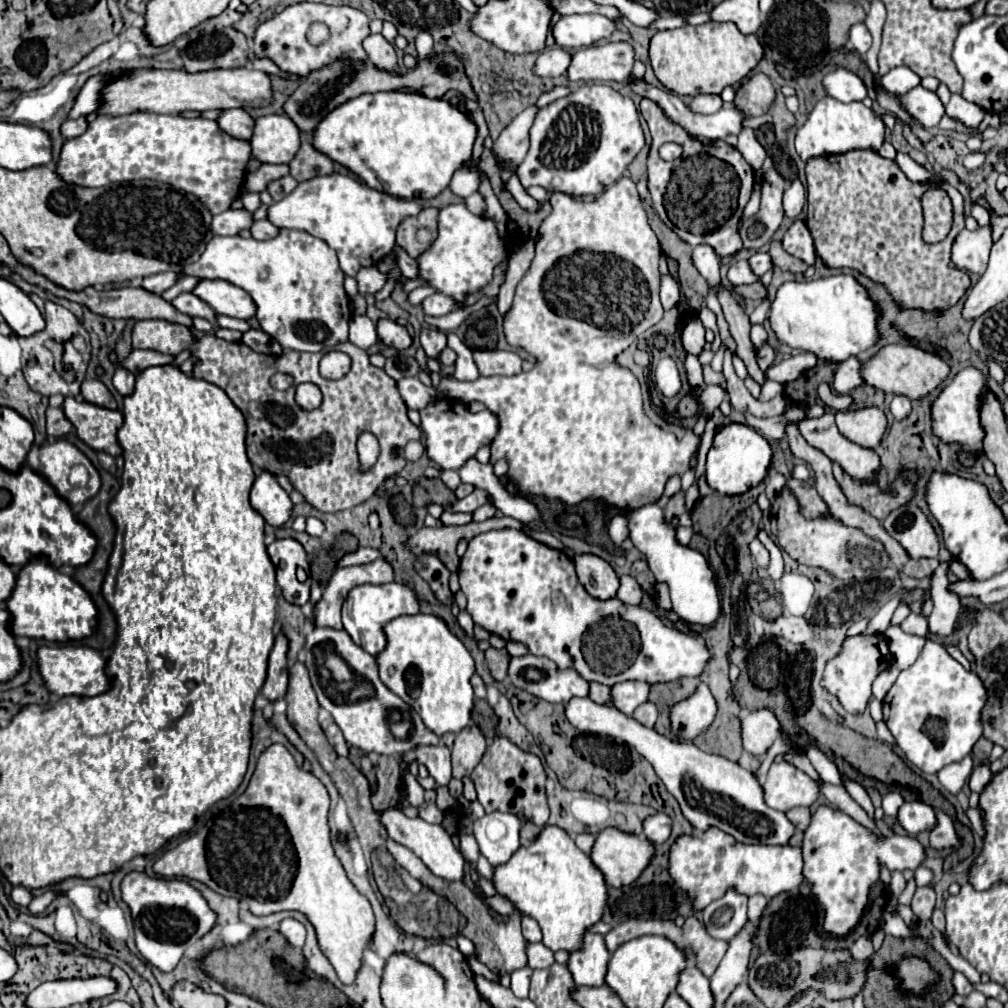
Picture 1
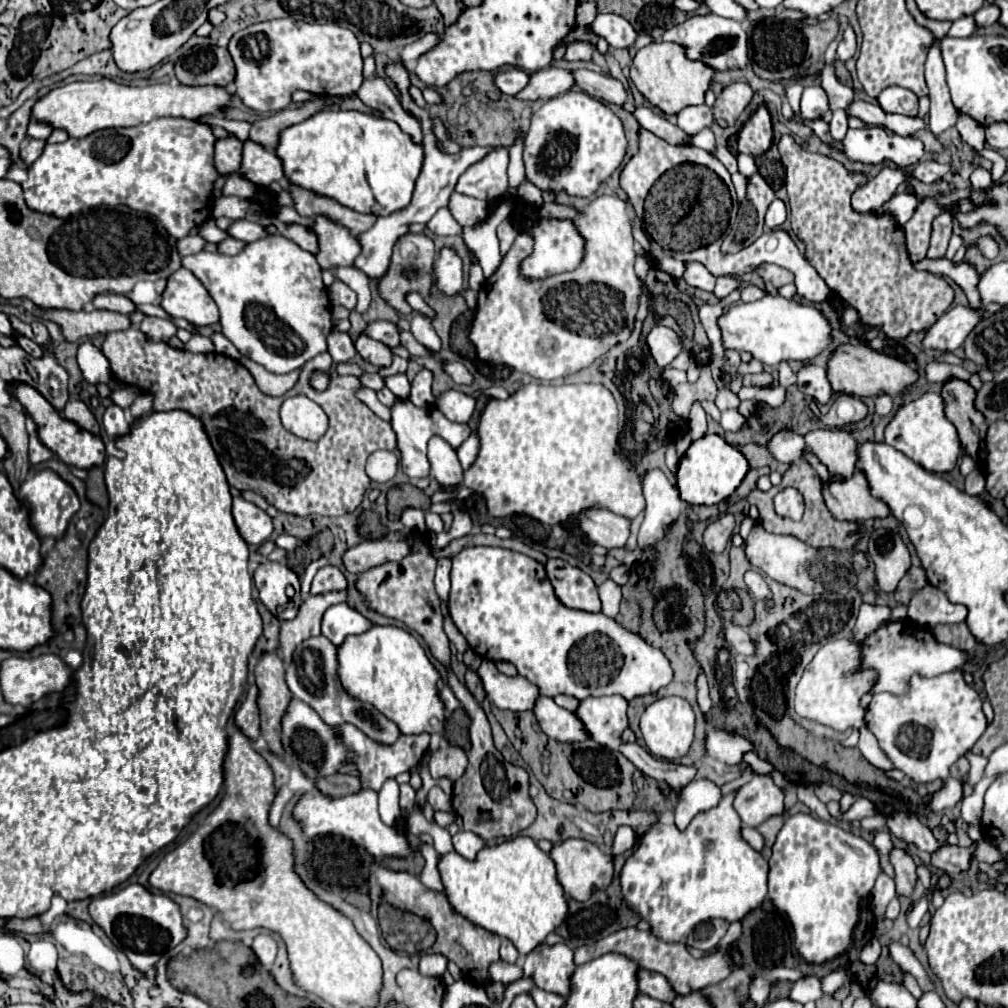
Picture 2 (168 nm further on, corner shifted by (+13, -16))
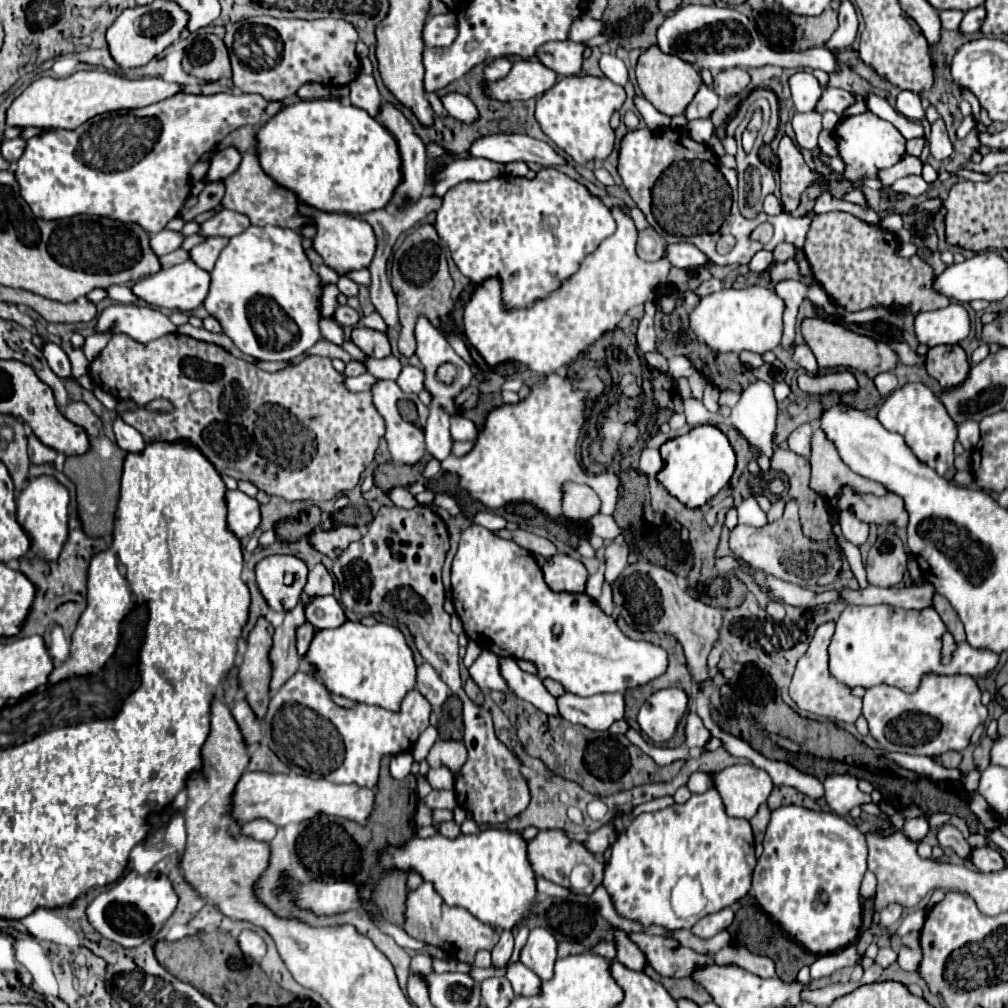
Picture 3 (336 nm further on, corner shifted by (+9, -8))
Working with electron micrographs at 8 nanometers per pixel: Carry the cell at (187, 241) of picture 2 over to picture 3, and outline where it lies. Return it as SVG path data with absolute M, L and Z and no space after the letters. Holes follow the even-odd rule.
M163 230L159 234L155 234L151 238L151 248L155 248L157 256L165 256L173 250L177 250L183 242L183 234L181 232L171 232L171 230Z

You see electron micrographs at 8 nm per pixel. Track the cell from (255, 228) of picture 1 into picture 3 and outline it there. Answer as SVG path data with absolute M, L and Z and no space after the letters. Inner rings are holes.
M215 236L215 238L207 238L205 242L193 246L189 250L189 260L193 260L199 268L211 272L211 268L215 266L215 260L219 258L221 250L227 246L227 238L221 238L221 236Z

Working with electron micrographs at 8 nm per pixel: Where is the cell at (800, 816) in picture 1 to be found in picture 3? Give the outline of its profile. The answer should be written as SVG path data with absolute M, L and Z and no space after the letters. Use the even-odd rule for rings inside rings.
M761 804L761 806L759 806L759 812L749 820L749 824L751 824L751 828L753 828L753 836L755 836L757 848L759 848L761 842L763 842L763 834L765 834L765 828L767 828L767 824L769 824L769 816L771 816L771 810L767 808L767 804Z

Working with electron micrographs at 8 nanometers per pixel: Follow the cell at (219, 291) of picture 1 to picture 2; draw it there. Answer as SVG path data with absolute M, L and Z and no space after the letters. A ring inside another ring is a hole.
M185 268L169 276L163 292L161 308L173 318L185 318L195 326L211 326L219 322L219 310L205 286Z

